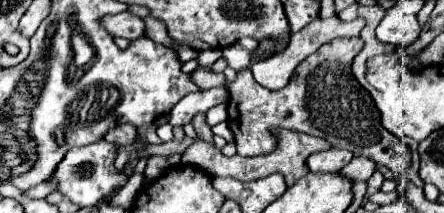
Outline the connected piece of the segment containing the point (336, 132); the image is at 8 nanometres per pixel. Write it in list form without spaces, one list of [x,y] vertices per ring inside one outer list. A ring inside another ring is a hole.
[[[338,38],[324,44],[296,68],[288,86],[282,90],[268,90],[256,84],[250,68],[238,72],[234,82],[228,82],[222,72],[216,74],[208,68],[196,68],[192,72],[192,80],[202,90],[212,86],[228,88],[228,126],[234,134],[240,156],[262,156],[276,150],[278,136],[274,130],[286,128],[324,138],[332,148],[346,148],[354,156],[368,156],[376,164],[388,166],[396,174],[396,180],[400,180],[412,160],[410,148],[386,128],[382,128],[380,112],[374,106],[370,94],[352,76],[350,64],[360,48],[362,38]]]

